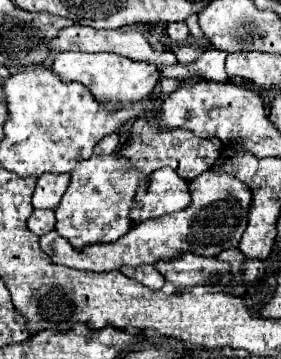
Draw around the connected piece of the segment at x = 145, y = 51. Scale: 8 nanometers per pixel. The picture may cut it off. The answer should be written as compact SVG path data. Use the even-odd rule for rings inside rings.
M74 24L70 28L64 28L60 32L60 36L56 40L50 42L50 48L54 52L64 52L64 50L78 50L78 52L114 52L114 54L120 54L120 56L126 56L126 58L132 58L132 60L144 60L144 62L150 62L150 64L156 64L158 68L164 68L164 66L170 66L170 64L176 64L176 54L172 52L154 52L150 48L150 44L146 42L146 38L134 30L104 30L104 32L96 32L94 28L88 28L88 26L82 26L82 24Z

